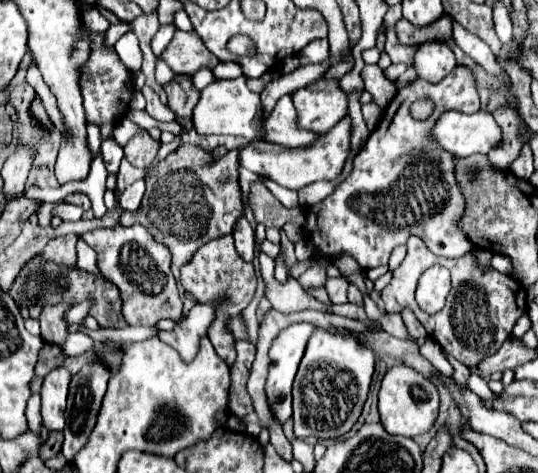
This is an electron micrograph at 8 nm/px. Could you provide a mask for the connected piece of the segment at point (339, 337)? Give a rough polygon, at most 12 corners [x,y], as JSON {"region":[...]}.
{"region":[[316,328],[294,380],[294,434],[348,434],[376,354]]}

